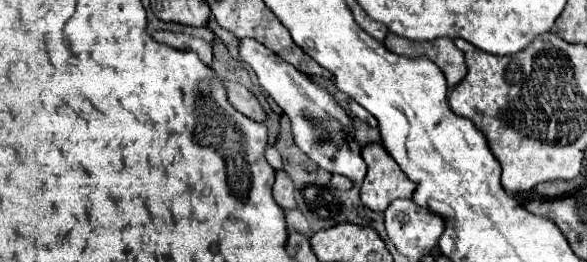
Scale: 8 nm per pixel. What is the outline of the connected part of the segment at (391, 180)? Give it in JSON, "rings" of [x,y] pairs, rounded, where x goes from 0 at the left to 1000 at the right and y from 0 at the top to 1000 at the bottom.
{"rings":[[[632,546],[618,561],[615,584],[625,622],[625,676],[615,706],[618,782],[652,813],[666,767],[704,744],[707,698],[690,676],[683,637],[649,546]]]}

